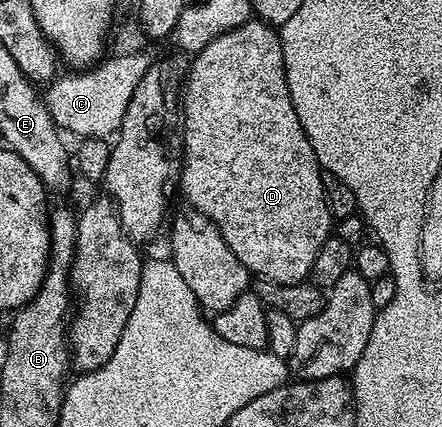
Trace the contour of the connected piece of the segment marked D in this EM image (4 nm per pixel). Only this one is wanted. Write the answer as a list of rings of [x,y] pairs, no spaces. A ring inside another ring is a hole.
[[[253,19],[206,43],[206,47],[202,47],[202,51],[195,54],[190,61],[188,80],[182,90],[182,121],[183,117],[184,165],[182,161],[178,169],[178,181],[180,177],[180,189],[184,192],[185,199],[192,204],[189,206],[195,212],[207,215],[220,228],[222,239],[226,239],[230,251],[238,255],[238,259],[248,269],[249,274],[279,285],[301,284],[311,274],[314,259],[318,251],[322,251],[322,243],[326,243],[326,239],[333,232],[334,218],[332,212],[328,210],[328,200],[324,197],[322,170],[314,155],[314,147],[310,147],[310,139],[306,139],[306,131],[302,123],[298,123],[298,115],[290,99],[290,87],[286,83],[279,32],[266,21]]]

